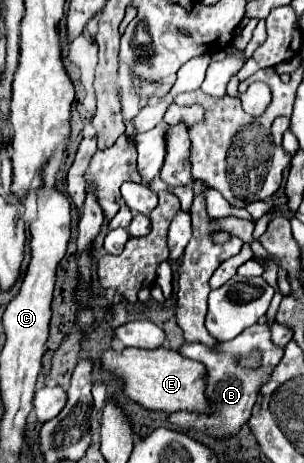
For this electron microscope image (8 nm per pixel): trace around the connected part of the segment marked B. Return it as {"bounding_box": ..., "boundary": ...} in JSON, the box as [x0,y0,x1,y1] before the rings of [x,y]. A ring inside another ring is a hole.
{"bounding_box":[168,325,282,439],"boundary":[[[252,325],[244,329],[236,339],[218,343],[214,349],[206,347],[204,343],[188,343],[184,341],[178,349],[184,357],[196,359],[202,365],[206,365],[206,397],[208,397],[208,407],[210,413],[190,413],[190,411],[176,411],[168,413],[168,421],[178,427],[194,429],[200,433],[206,433],[214,439],[228,439],[240,431],[242,425],[248,423],[248,417],[252,413],[252,407],[256,403],[256,395],[270,381],[270,373],[282,359],[282,349],[278,349],[270,341],[270,329],[266,325]],[[252,351],[260,351],[260,365],[256,367],[246,367],[240,361],[248,357]]]}

